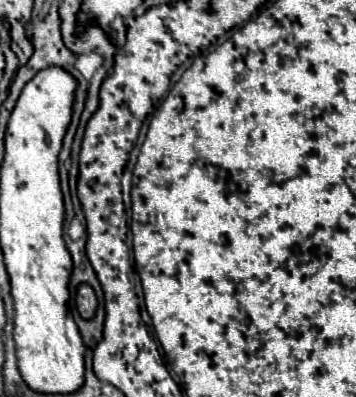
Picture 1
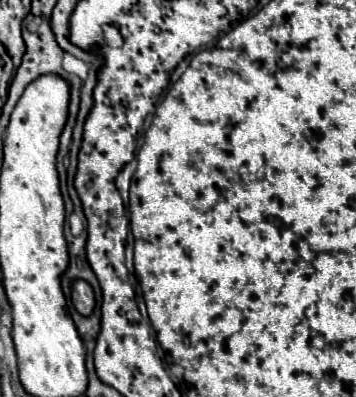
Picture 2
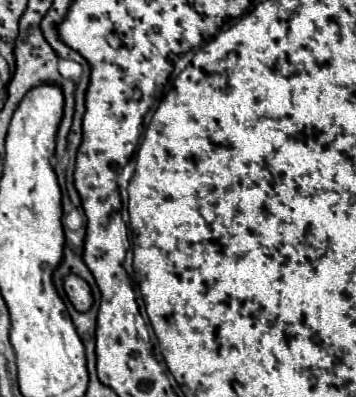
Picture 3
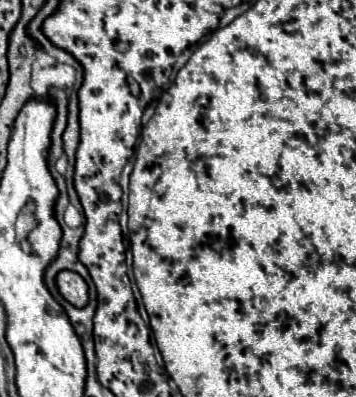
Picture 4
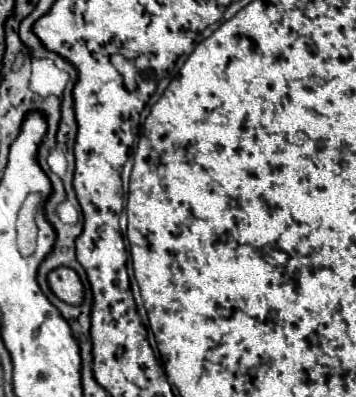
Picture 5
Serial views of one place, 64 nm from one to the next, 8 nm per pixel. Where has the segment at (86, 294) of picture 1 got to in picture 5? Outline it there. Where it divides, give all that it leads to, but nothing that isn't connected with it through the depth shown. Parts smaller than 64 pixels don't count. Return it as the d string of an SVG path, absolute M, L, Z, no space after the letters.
M56 268L48 274L48 282L52 292L66 304L82 304L84 300L84 286L78 278L78 274L72 268Z

